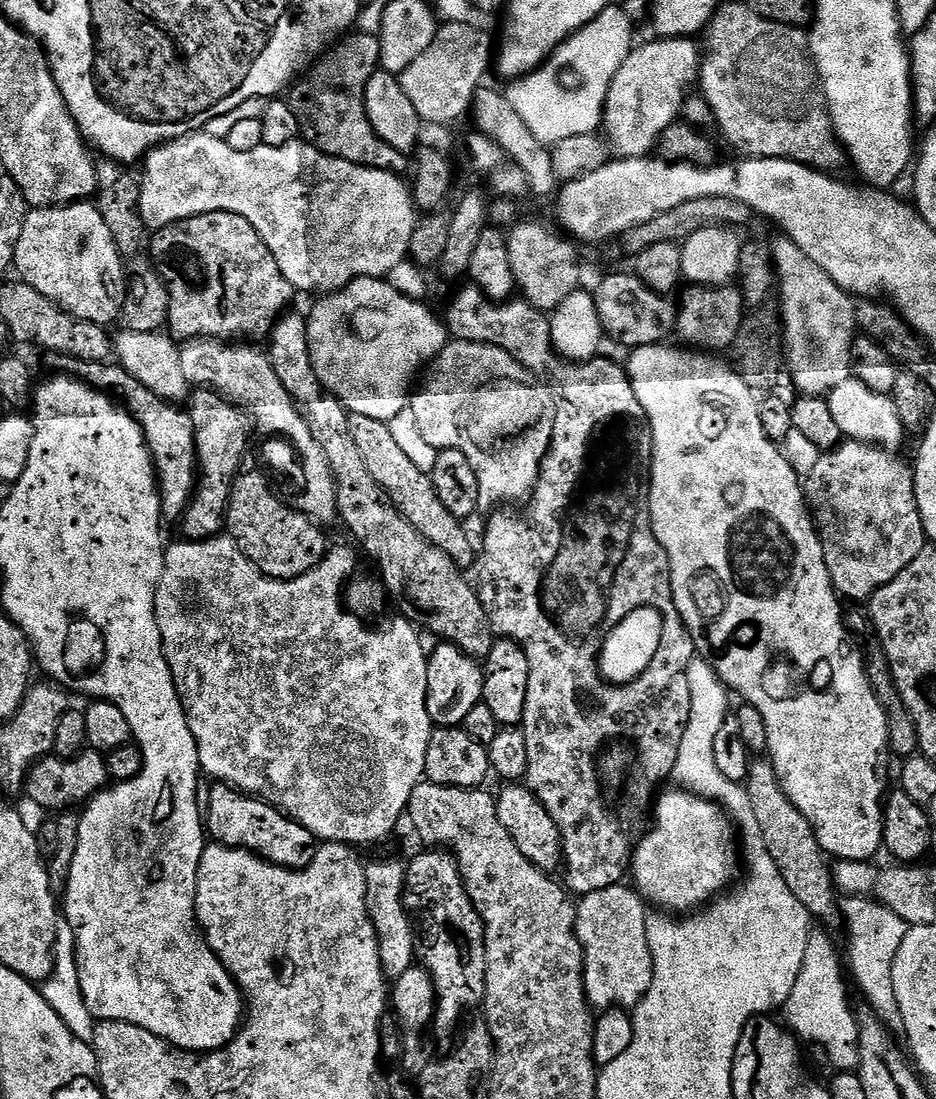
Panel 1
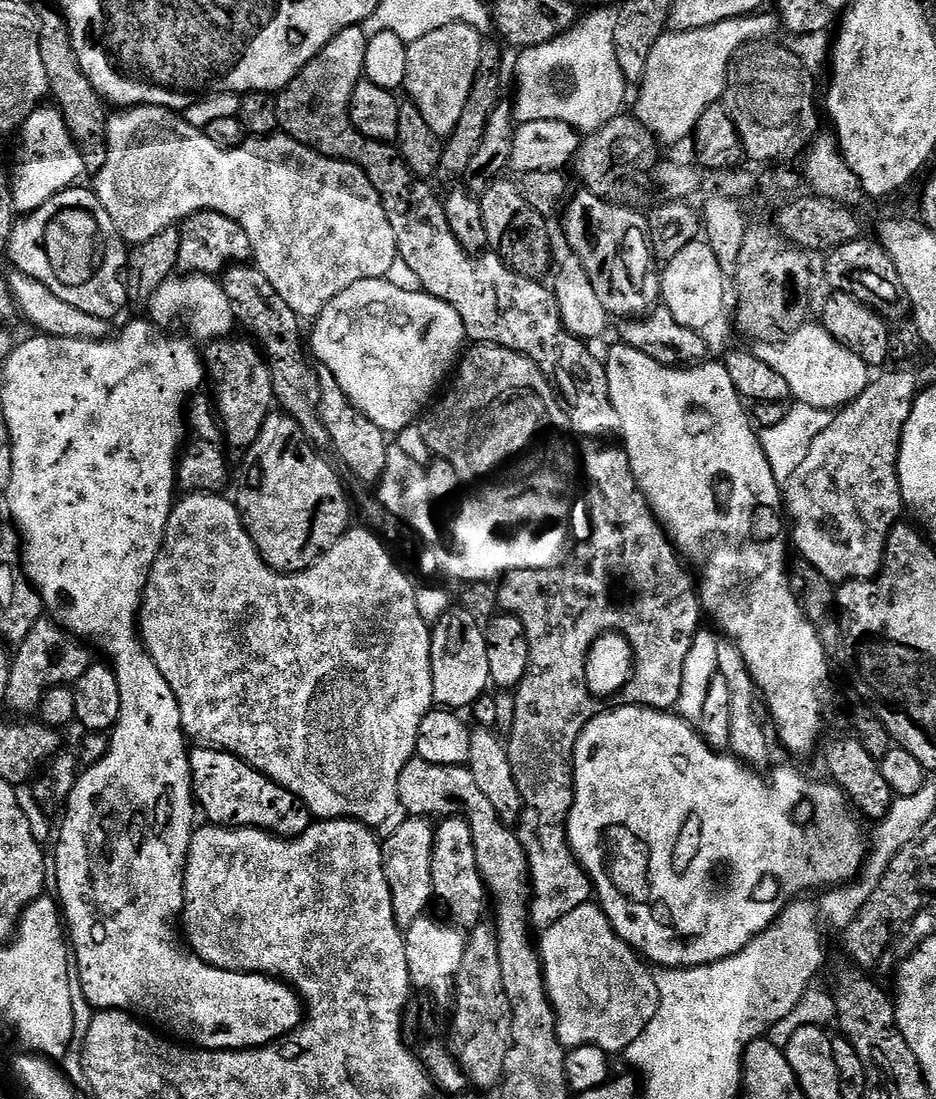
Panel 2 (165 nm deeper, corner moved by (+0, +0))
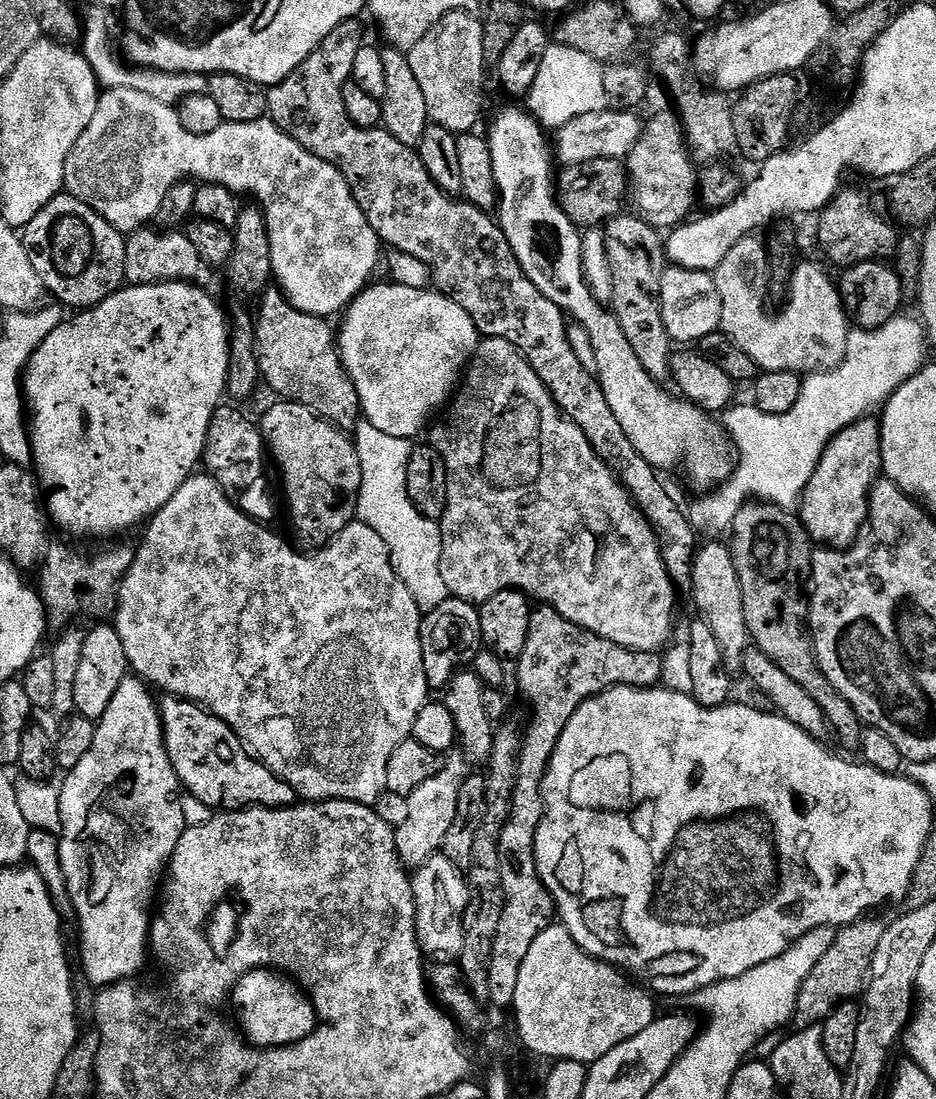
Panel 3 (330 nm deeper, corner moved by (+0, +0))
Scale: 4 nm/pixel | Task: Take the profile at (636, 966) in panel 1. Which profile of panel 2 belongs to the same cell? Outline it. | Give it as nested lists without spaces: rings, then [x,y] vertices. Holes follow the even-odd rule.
[[[589,902],[578,906],[570,914],[566,914],[566,918],[562,918],[558,922],[554,922],[552,928],[543,929],[541,938],[538,940],[538,951],[544,966],[544,984],[548,987],[548,997],[552,1000],[552,1008],[556,1012],[556,1033],[558,1038],[563,1042],[565,1049],[571,1050],[578,1047],[600,1047],[602,1051],[615,1054],[615,1052],[623,1053],[634,1042],[634,1038],[638,1038],[638,1034],[642,1034],[642,1030],[646,1030],[646,1026],[650,1026],[650,1018],[654,1018],[654,1014],[660,1005],[660,991],[658,990],[658,982],[656,981],[656,972],[642,959],[641,953],[637,952],[631,944],[627,944],[613,928],[612,923],[608,920],[608,915],[600,907],[599,903]]]

